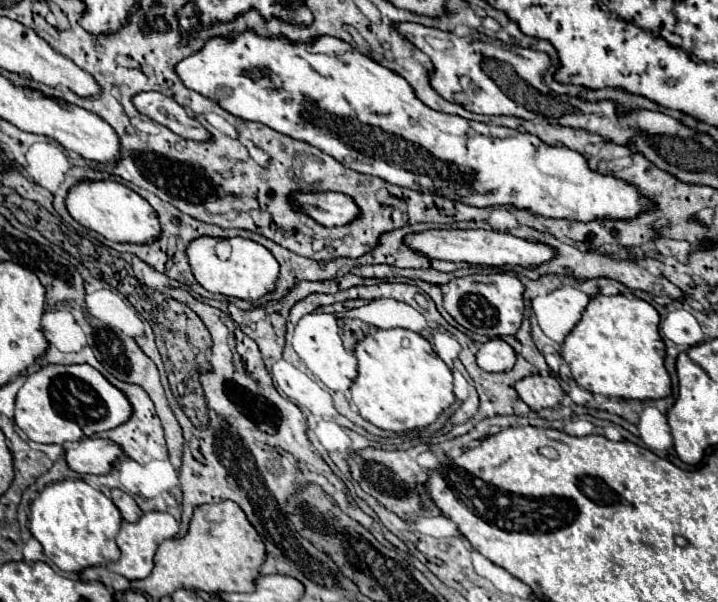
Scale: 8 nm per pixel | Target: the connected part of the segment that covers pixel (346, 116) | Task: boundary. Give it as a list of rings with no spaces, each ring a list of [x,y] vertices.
[[[243,32],[235,40],[213,38],[203,50],[181,60],[175,70],[187,88],[215,100],[227,112],[241,116],[243,120],[267,124],[285,136],[293,136],[295,140],[307,142],[335,160],[341,160],[345,168],[379,176],[389,184],[425,194],[439,194],[477,208],[509,204],[519,210],[529,210],[535,216],[577,222],[631,220],[641,212],[657,208],[657,204],[651,198],[641,196],[633,184],[591,170],[585,156],[567,146],[551,146],[533,134],[473,120],[469,122],[461,116],[429,108],[415,96],[415,90],[405,78],[389,72],[333,36],[321,36],[311,44],[261,38],[253,32]]]

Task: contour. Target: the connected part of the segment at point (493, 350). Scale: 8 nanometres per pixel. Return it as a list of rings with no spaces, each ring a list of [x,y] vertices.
[[[491,338],[477,352],[477,364],[485,372],[507,372],[515,366],[515,358],[513,348],[501,338]]]

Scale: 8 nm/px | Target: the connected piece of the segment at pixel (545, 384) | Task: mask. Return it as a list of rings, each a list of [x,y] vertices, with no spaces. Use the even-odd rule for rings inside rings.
[[[531,374],[523,380],[519,380],[515,384],[515,390],[517,390],[519,398],[535,412],[539,412],[543,408],[555,408],[565,396],[557,378],[541,376],[541,374]]]

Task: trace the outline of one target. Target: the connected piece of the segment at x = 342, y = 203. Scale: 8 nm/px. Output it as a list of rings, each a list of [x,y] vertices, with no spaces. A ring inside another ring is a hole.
[[[311,192],[295,196],[305,214],[323,226],[345,226],[361,216],[361,210],[347,194],[339,192]]]

